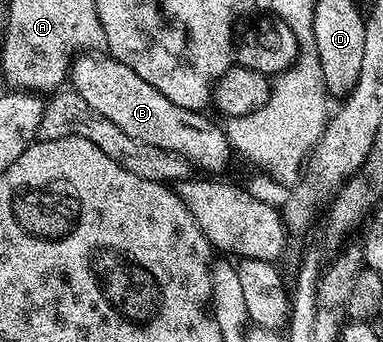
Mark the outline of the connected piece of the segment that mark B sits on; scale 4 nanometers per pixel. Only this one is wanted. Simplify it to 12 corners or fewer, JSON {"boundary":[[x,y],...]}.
{"boundary":[[80,54],[69,84],[129,138],[215,174],[227,133],[110,54]]}

